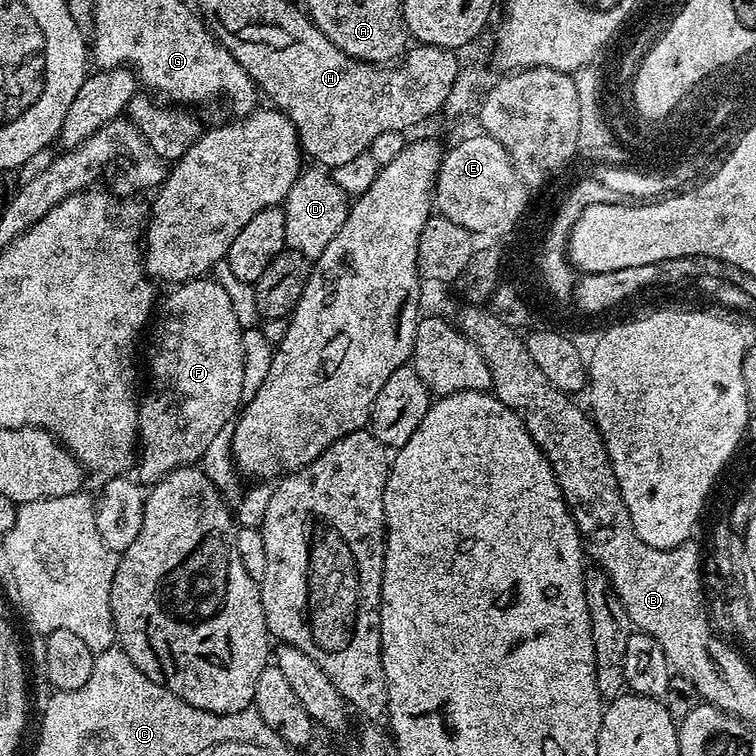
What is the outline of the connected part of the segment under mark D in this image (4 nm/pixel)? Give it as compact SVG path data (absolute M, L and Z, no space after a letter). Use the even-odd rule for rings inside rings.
M308 167L301 171L282 207L286 218L287 247L303 256L315 258L326 250L326 246L330 246L330 238L342 230L342 222L346 222L348 217L350 196L323 167Z

